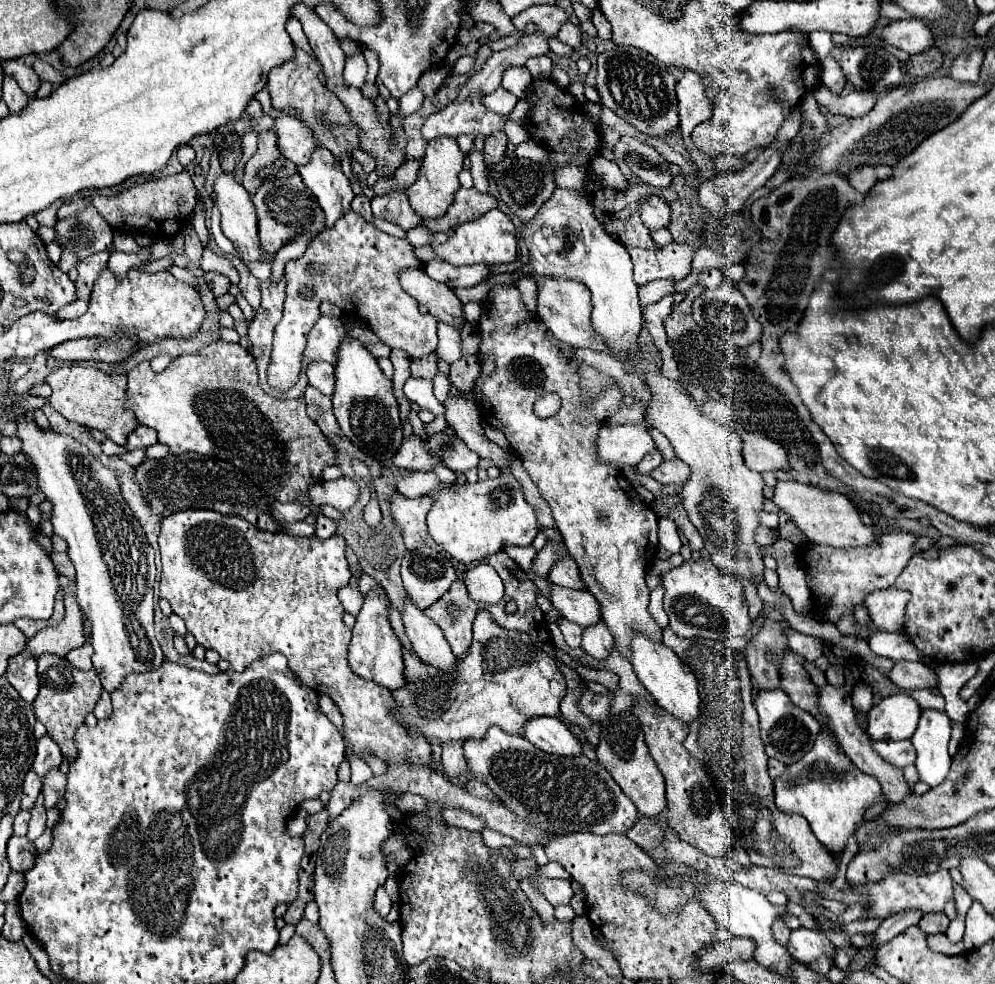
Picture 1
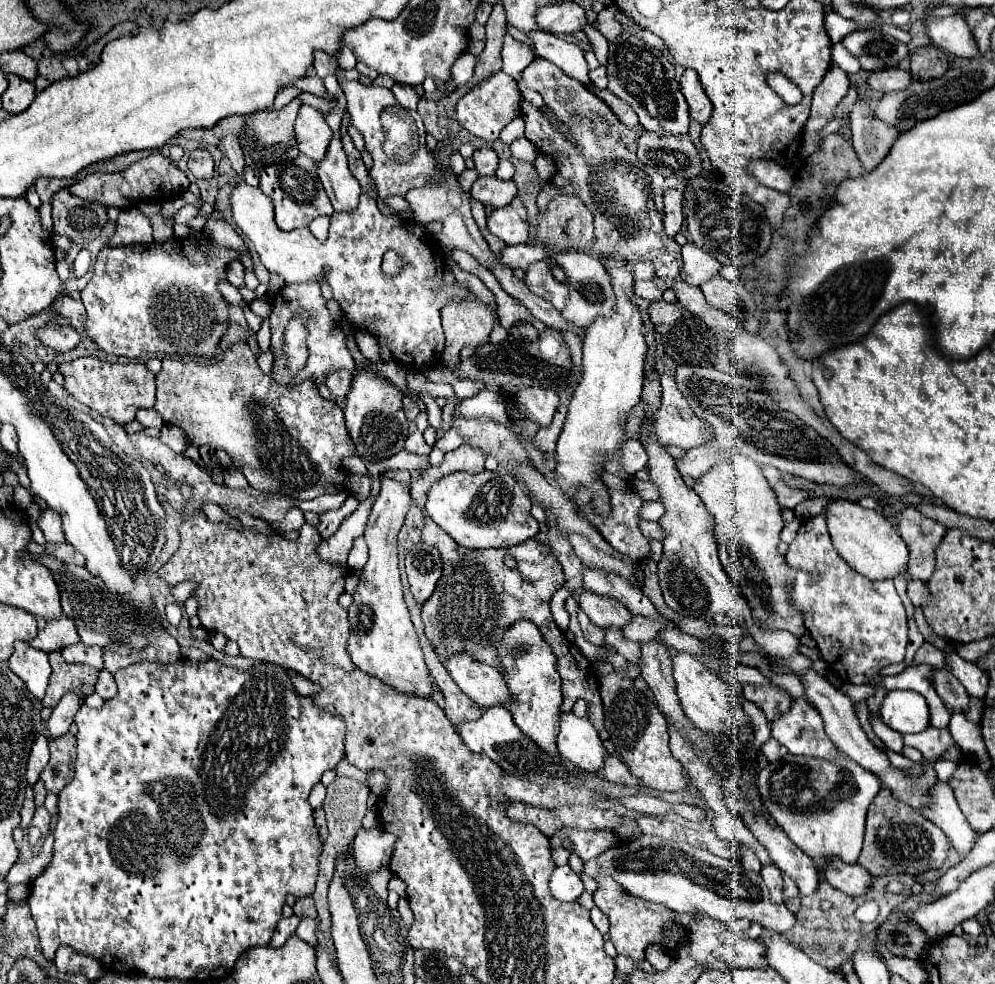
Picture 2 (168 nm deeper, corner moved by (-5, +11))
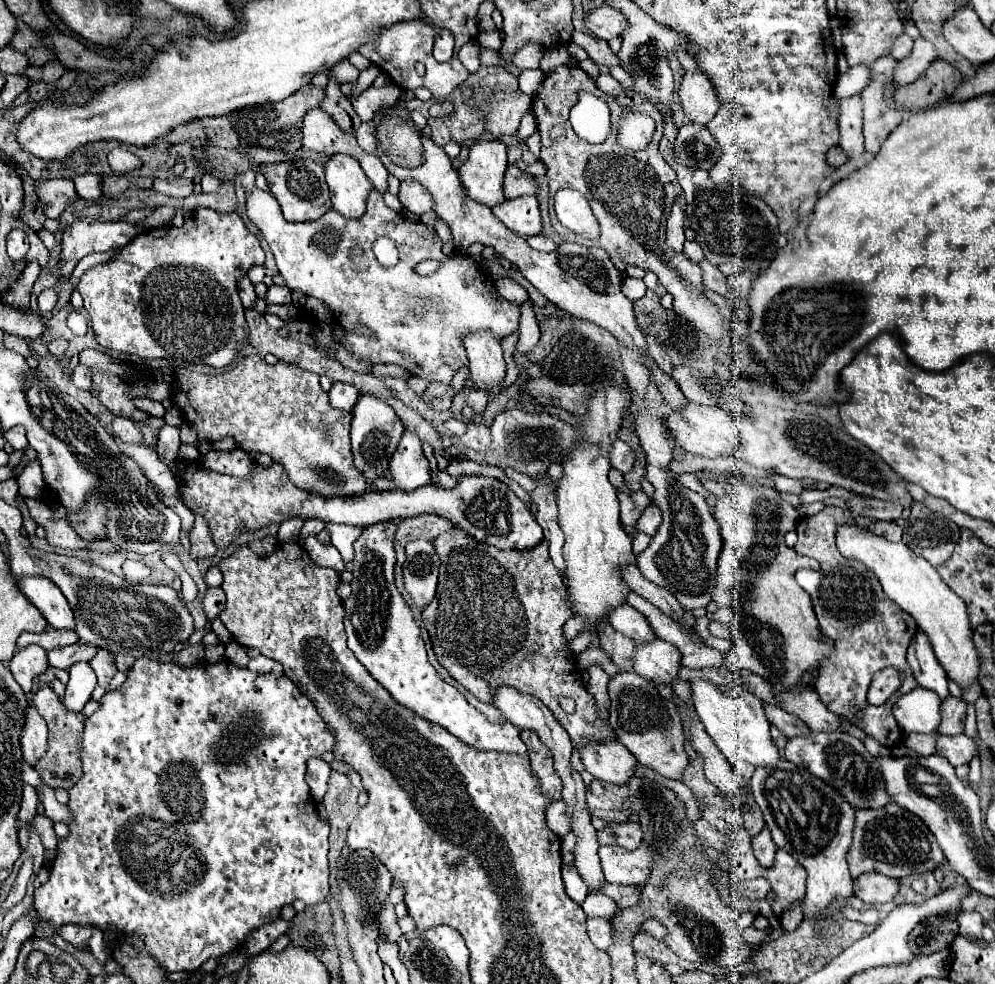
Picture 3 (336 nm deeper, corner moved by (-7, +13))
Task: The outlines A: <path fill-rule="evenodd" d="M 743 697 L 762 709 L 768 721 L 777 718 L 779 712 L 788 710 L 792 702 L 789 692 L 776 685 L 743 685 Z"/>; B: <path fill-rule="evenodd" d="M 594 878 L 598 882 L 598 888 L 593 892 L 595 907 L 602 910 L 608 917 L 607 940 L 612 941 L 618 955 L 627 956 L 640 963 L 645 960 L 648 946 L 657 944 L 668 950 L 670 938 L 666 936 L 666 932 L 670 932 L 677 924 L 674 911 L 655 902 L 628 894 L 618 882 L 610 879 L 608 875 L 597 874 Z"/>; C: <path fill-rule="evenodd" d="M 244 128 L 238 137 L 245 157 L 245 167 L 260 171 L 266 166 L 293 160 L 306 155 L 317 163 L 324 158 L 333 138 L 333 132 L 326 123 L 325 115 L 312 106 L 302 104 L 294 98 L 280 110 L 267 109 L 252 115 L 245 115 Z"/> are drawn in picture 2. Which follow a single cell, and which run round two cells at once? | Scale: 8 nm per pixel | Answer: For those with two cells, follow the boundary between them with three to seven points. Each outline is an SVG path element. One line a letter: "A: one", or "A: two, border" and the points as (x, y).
A: one
B: one
C: two, border (301, 103), (293, 126), (295, 141), (301, 154)

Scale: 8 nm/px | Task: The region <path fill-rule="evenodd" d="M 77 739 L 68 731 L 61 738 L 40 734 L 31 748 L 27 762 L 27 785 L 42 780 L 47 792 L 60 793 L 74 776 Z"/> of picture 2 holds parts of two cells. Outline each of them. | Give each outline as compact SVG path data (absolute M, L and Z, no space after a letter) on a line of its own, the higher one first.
M68 731L61 738L49 739L49 760L40 780L45 784L47 792L60 793L74 776L77 739Z
M40 734L31 748L30 757L27 762L26 778L27 785L31 787L40 780L44 767L49 760L49 739L46 734Z

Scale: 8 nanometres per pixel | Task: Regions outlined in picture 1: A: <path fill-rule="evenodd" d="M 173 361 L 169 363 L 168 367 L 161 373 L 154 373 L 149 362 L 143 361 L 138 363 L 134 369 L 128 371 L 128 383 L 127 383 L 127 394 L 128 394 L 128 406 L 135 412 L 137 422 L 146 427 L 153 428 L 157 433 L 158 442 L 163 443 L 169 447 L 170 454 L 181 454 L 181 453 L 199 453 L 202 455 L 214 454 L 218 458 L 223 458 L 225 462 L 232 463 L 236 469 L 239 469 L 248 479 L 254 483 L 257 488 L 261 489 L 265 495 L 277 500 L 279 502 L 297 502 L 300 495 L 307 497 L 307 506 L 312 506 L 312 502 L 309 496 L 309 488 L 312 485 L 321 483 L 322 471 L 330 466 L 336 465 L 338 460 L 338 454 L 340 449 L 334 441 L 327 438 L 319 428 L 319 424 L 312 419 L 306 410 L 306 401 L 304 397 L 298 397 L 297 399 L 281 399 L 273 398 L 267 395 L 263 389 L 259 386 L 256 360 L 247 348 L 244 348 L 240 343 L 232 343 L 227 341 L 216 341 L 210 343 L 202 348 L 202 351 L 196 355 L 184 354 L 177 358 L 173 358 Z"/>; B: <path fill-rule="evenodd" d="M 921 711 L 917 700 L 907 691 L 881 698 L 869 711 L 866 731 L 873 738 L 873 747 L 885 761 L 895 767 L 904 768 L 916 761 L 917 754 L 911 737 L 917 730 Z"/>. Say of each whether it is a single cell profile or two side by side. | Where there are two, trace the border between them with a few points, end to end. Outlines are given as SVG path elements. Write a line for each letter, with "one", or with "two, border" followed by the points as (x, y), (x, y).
A: one
B: two, border (873, 740), (892, 740), (910, 740)

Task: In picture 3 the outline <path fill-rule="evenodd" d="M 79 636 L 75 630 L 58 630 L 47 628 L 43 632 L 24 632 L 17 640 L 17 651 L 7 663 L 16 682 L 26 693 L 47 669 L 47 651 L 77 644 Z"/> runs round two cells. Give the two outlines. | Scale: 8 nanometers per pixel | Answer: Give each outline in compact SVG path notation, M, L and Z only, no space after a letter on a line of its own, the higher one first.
M46 627L43 632L22 633L17 640L17 650L22 650L26 646L37 645L50 651L55 648L77 644L77 642L79 642L79 636L75 634L75 630L58 630Z
M37 645L26 646L22 650L15 651L7 665L16 682L26 693L31 691L38 677L50 668L47 650Z

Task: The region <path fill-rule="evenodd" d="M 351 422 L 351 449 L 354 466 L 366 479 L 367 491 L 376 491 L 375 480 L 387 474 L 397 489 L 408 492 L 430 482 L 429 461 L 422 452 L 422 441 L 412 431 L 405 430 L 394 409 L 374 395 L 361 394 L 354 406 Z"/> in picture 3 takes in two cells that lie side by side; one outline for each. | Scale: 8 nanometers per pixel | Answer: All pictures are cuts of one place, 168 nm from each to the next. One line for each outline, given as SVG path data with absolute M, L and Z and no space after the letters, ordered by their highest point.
M361 394L354 406L351 422L351 449L354 466L366 479L367 491L376 491L375 480L387 474L389 462L396 451L405 428L394 409L374 395Z
M405 430L387 471L397 489L408 492L429 484L431 472L429 461L422 452L422 444L417 434Z

